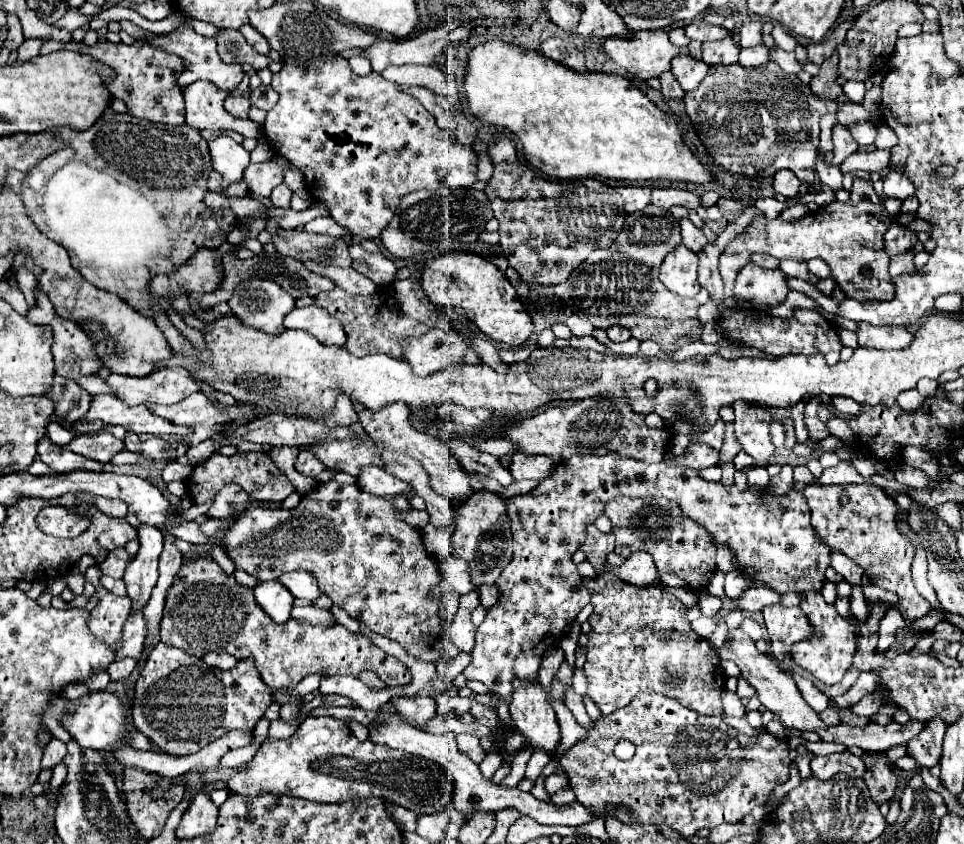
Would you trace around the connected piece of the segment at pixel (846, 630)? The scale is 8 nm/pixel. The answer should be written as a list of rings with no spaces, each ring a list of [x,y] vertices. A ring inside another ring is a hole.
[[[803,594],[799,608],[805,612],[809,624],[811,624],[811,634],[803,640],[793,644],[793,660],[807,672],[811,672],[817,680],[823,684],[837,684],[845,676],[845,672],[853,664],[853,656],[857,652],[855,644],[855,632],[849,620],[837,614],[835,606],[825,604],[821,594]]]

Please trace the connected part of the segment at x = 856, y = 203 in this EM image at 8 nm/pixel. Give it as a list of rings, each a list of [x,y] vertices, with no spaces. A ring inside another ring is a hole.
[[[854,178],[850,198],[844,203],[835,200],[819,208],[817,212],[809,212],[807,216],[793,222],[755,216],[753,222],[741,234],[735,236],[735,240],[725,248],[719,258],[719,270],[725,282],[727,298],[733,296],[733,282],[737,272],[757,252],[765,252],[775,258],[791,258],[797,262],[821,258],[829,264],[833,278],[837,280],[847,298],[859,302],[893,298],[893,282],[887,274],[889,256],[883,250],[883,238],[891,223],[891,217],[883,211],[881,199],[874,191],[871,181]],[[873,232],[879,232],[877,240],[871,238]]]

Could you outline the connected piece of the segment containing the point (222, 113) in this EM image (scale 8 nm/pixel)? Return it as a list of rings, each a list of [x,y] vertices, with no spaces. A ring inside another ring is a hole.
[[[193,82],[183,90],[185,96],[186,123],[193,128],[215,128],[215,130],[233,130],[245,138],[259,138],[259,126],[253,120],[241,120],[231,116],[223,108],[227,94],[217,90],[211,82]]]

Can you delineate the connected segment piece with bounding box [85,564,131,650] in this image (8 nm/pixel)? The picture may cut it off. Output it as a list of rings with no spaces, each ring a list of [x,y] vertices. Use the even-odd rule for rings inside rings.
[[[96,564],[90,566],[85,573],[100,597],[99,604],[90,612],[87,625],[93,634],[97,634],[97,638],[109,642],[109,646],[117,650],[123,636],[123,624],[131,614],[131,600],[127,596],[115,596],[105,590],[100,584],[101,576],[102,572]]]

